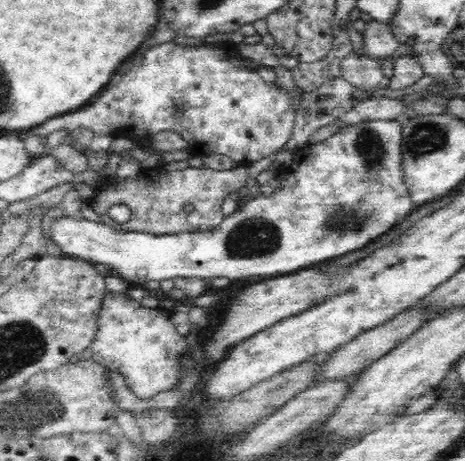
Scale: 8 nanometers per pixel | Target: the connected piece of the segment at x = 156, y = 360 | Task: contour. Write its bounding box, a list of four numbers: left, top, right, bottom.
[91,290,188,398]

